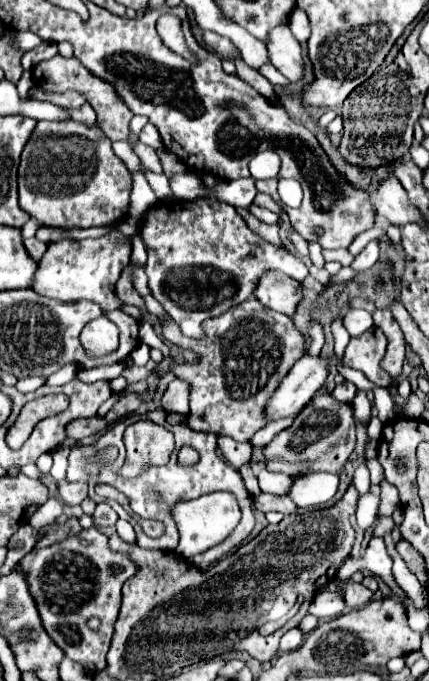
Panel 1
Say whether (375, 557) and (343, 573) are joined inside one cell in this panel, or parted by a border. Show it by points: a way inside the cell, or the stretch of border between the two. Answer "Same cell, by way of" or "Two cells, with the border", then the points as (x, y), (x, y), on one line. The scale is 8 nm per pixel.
Same cell, by way of (359, 564)

